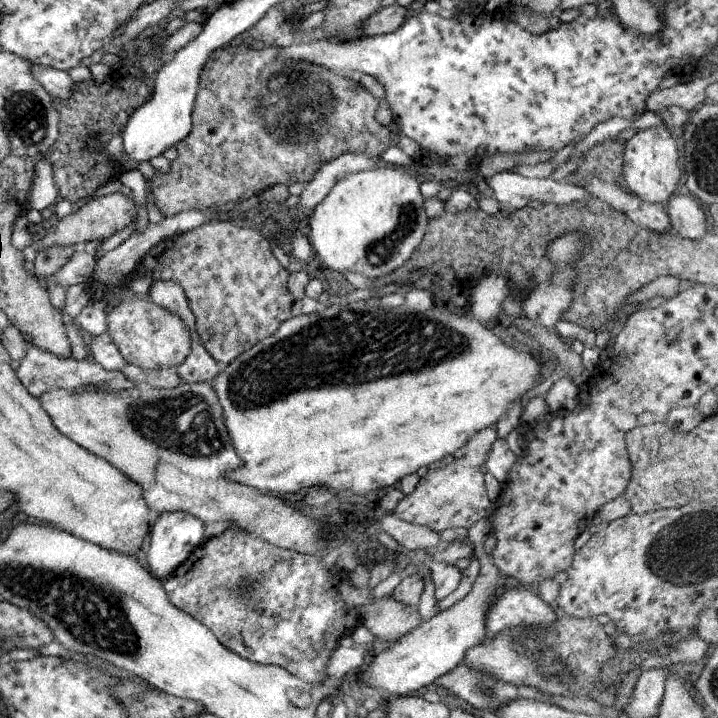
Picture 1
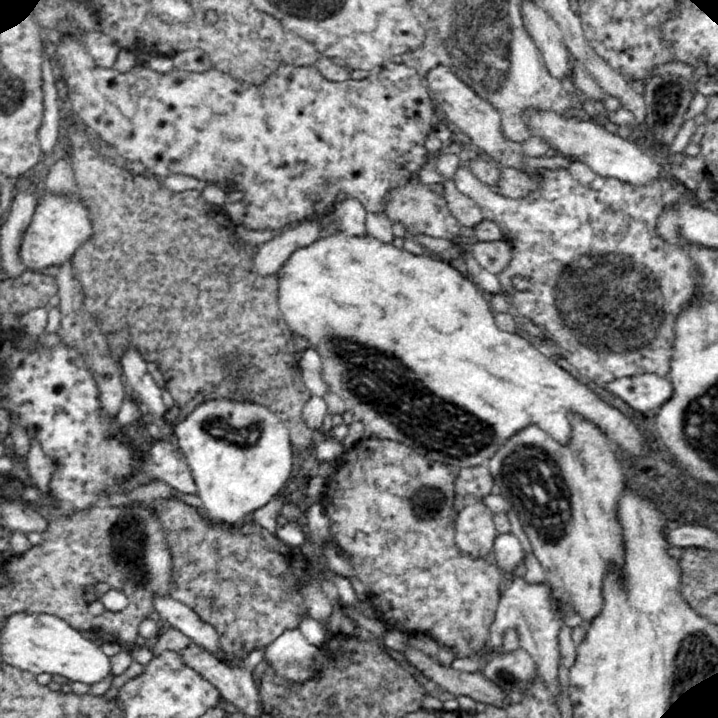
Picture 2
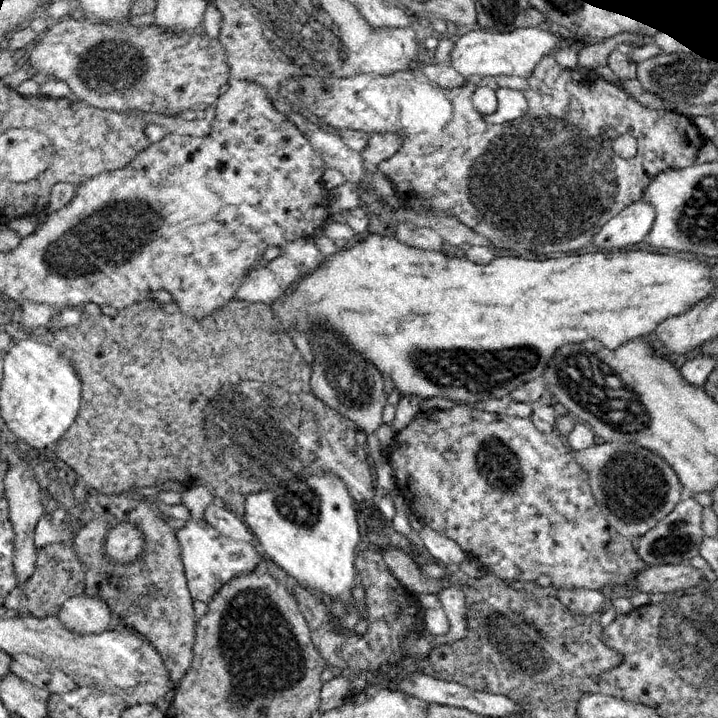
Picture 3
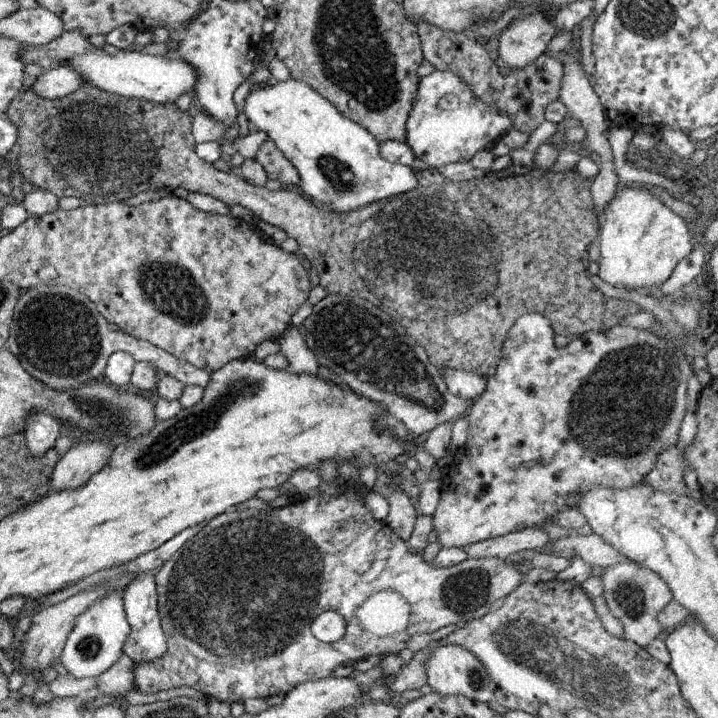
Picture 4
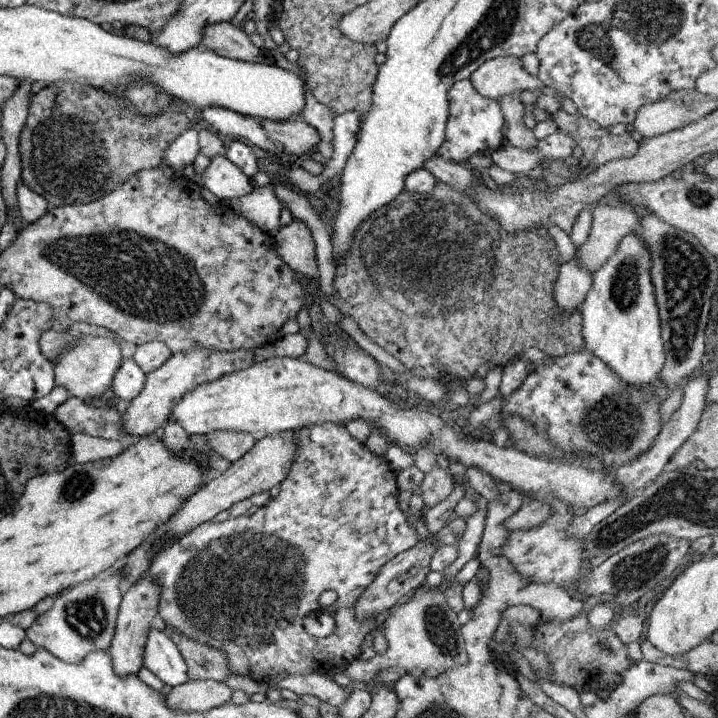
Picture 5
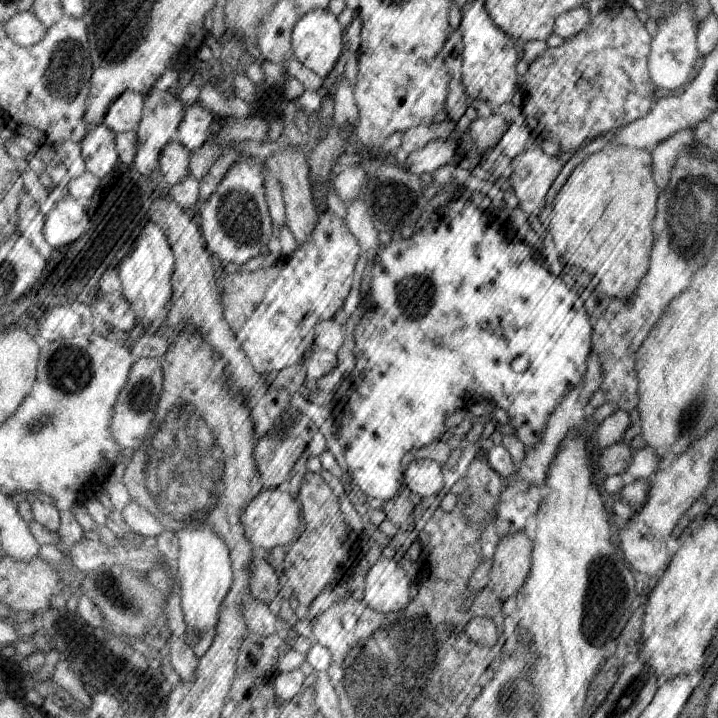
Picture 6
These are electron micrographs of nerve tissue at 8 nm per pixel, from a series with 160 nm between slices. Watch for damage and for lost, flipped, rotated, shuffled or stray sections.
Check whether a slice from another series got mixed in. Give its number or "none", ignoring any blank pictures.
6

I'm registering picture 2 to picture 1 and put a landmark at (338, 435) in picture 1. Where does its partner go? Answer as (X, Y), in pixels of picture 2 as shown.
(432, 329)

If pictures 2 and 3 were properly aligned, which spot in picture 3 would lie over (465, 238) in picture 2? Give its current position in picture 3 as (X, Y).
(386, 200)

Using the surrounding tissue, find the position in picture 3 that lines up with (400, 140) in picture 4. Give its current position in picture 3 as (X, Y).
(244, 550)

